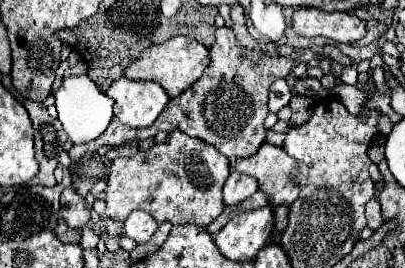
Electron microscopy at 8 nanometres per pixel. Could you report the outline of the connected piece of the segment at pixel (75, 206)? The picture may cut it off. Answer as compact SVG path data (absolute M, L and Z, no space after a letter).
M66 187L60 197L60 213L64 221L72 229L82 229L86 223L90 223L90 207L86 205L84 197L76 193L74 187Z

